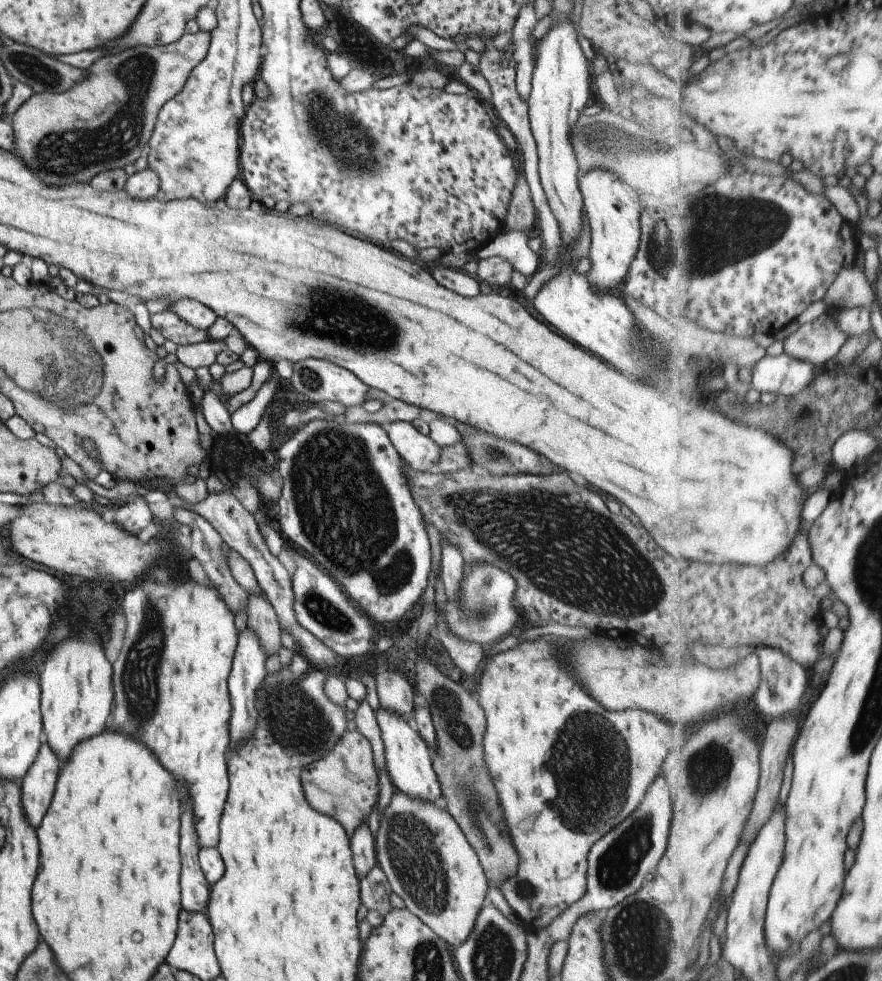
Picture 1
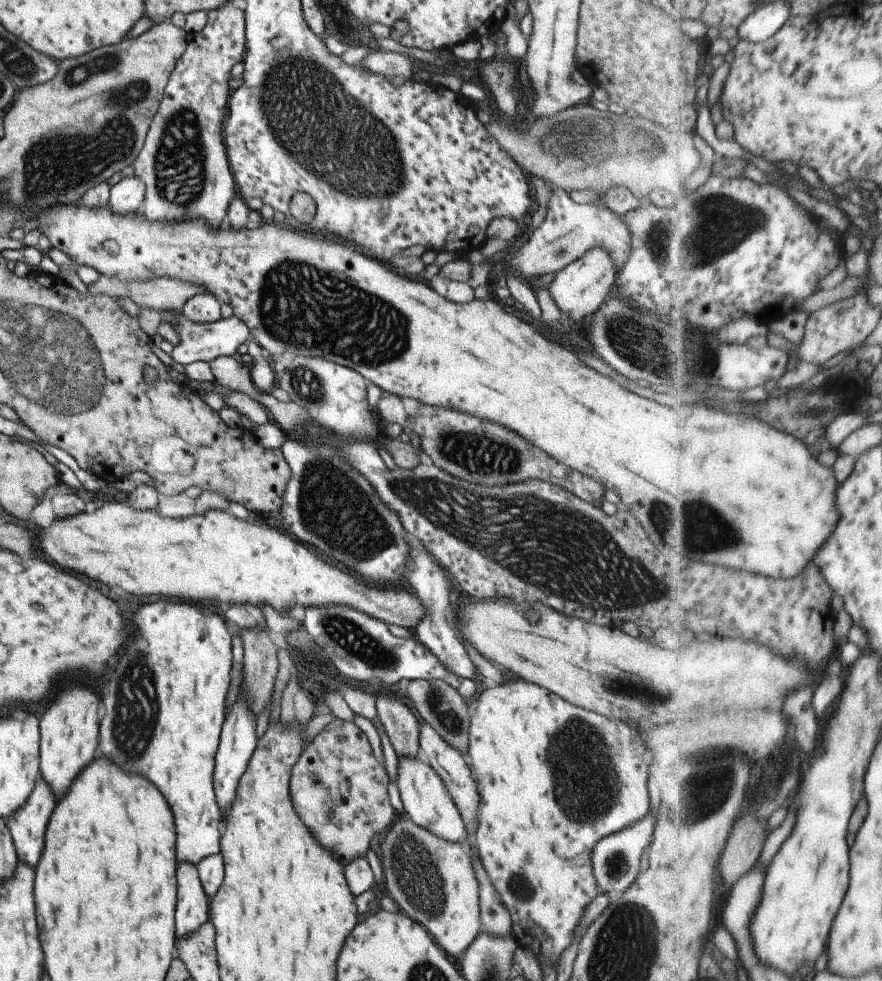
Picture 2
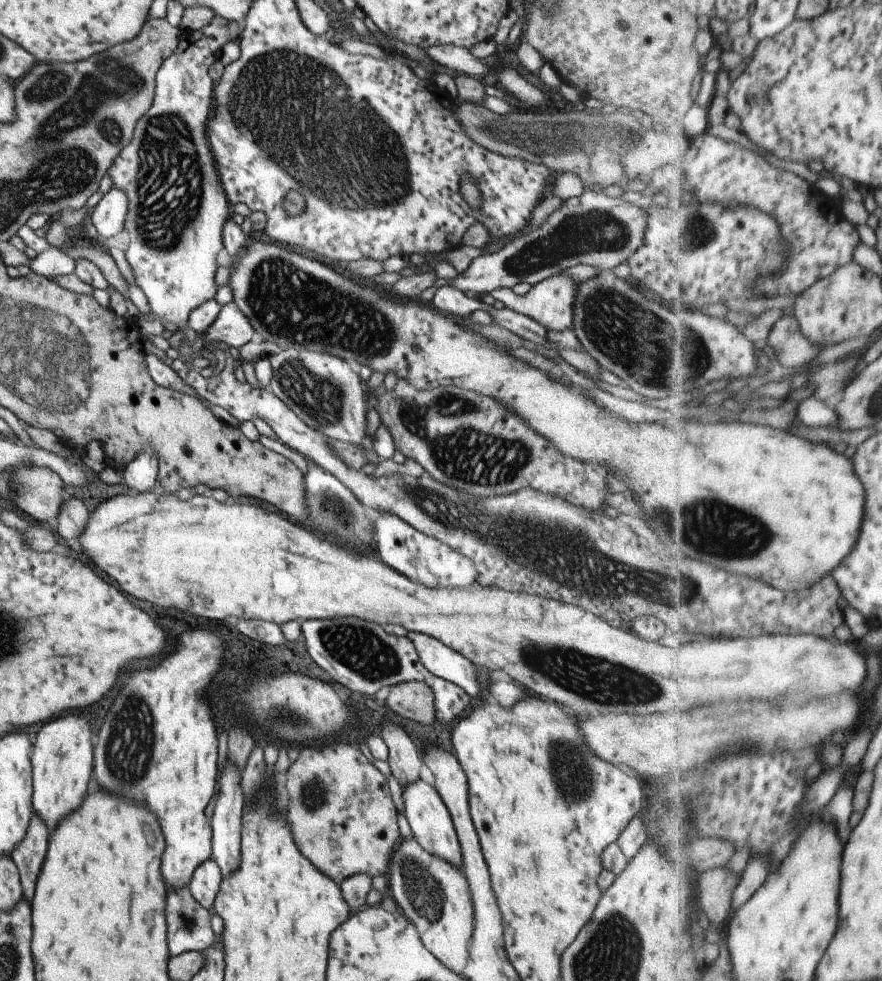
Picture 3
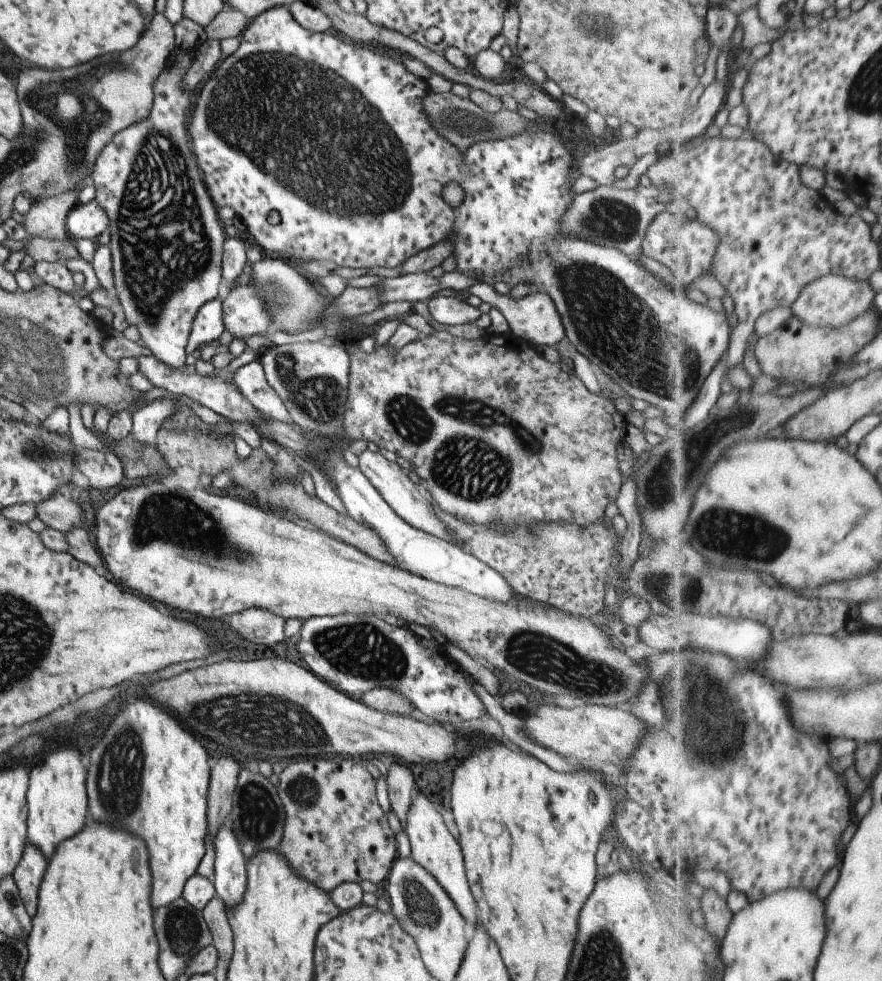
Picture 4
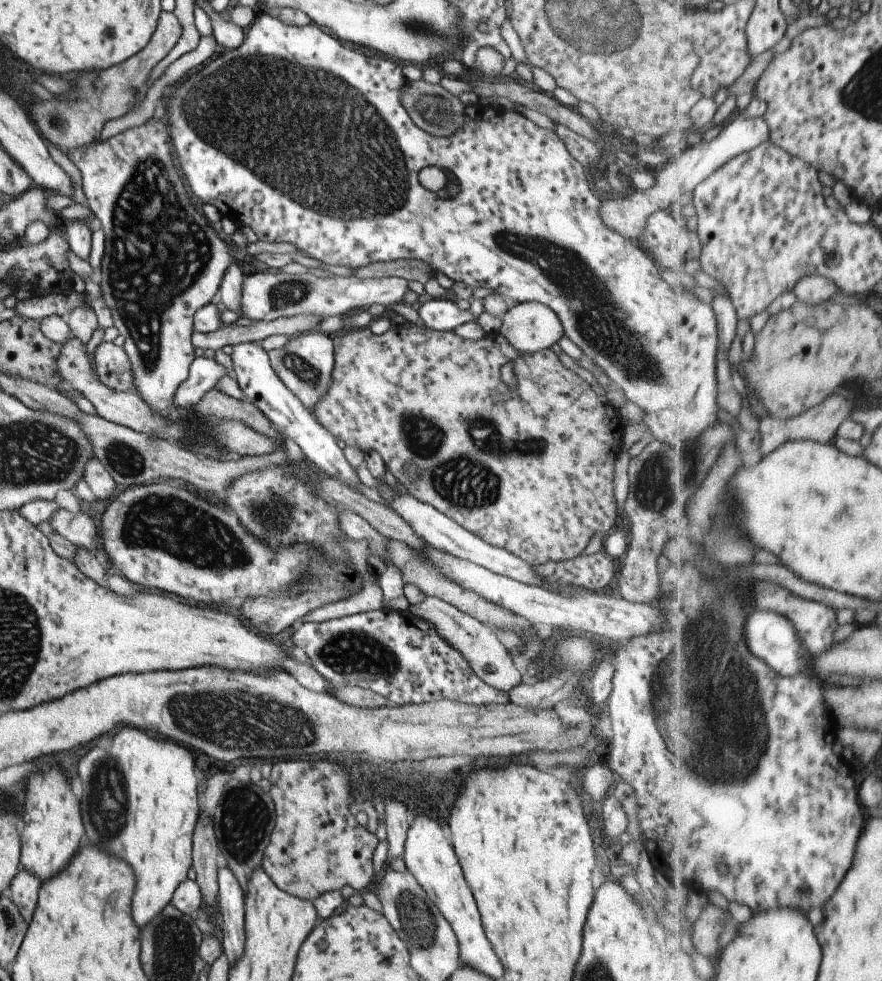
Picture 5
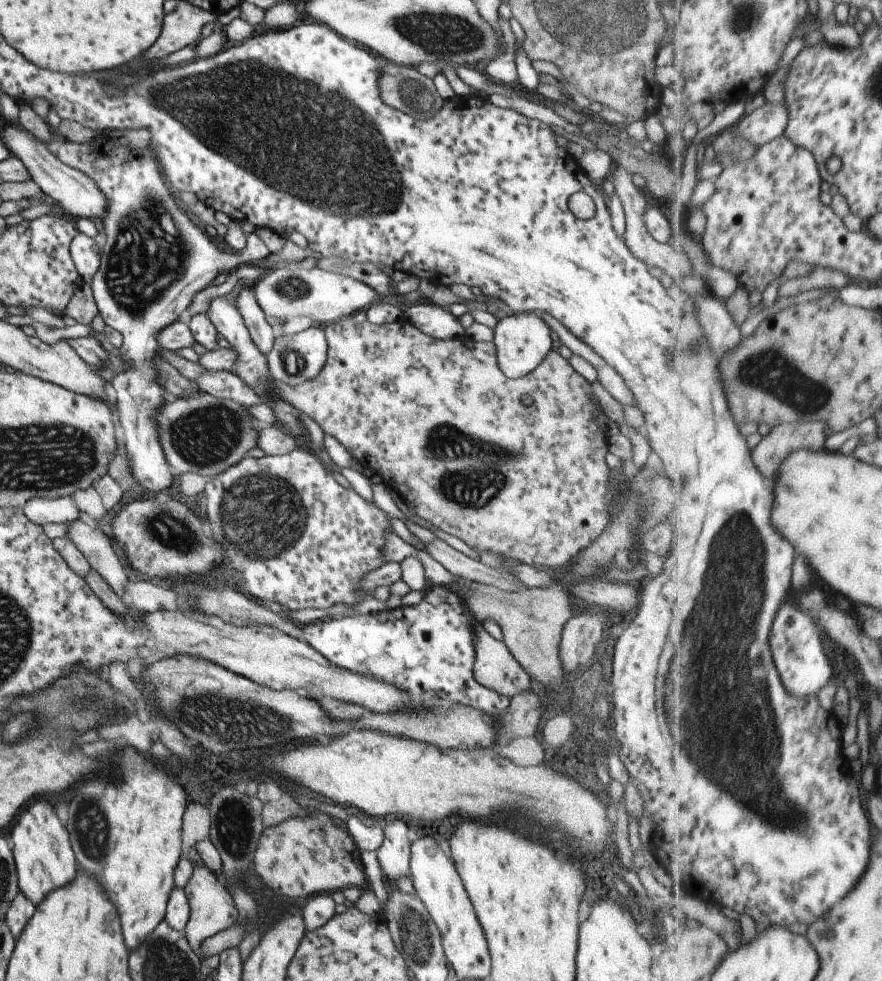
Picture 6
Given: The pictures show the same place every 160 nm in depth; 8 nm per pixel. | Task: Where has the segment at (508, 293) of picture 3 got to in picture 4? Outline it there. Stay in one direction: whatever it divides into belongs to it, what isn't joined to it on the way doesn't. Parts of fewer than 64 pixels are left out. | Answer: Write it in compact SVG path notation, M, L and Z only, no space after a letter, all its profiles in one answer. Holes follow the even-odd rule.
M477 282L468 291L479 297L482 302L487 302L494 306L497 313L504 315L506 322L509 324L509 334L511 336L525 341L526 344L532 344L538 350L541 350L544 346L554 346L566 338L565 328L562 324L561 316L558 314L558 309L554 301L546 293L536 291L515 299L508 293L505 295L499 294L494 289L494 285L489 285L485 282Z

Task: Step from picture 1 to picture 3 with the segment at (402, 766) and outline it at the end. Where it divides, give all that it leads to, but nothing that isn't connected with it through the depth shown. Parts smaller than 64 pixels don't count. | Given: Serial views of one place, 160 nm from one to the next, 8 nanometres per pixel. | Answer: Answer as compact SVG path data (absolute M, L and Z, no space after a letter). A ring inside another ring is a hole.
M419 778L403 788L402 798L405 816L419 845L427 853L435 854L436 857L443 858L462 869L461 848L453 825L452 815L436 787Z

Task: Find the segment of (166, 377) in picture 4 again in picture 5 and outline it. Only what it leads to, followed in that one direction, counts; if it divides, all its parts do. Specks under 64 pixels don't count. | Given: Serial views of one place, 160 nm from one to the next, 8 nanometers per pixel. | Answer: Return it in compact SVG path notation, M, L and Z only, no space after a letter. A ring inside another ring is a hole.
M102 342L96 349L96 376L115 391L136 391L131 360L123 346Z

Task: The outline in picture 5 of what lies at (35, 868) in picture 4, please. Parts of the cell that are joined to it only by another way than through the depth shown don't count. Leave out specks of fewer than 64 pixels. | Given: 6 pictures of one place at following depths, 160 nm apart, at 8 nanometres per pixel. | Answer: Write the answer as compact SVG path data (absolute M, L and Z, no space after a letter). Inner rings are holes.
M20 867L8 888L10 898L19 908L20 914L29 923L37 907L41 878Z

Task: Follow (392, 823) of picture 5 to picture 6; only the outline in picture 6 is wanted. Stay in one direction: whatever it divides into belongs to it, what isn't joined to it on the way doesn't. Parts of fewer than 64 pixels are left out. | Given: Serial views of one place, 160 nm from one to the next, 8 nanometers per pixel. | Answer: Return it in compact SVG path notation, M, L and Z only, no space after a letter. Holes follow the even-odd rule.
M393 819L383 830L385 837L382 846L376 851L383 874L390 880L397 880L400 876L409 875L409 860L412 846L406 822Z

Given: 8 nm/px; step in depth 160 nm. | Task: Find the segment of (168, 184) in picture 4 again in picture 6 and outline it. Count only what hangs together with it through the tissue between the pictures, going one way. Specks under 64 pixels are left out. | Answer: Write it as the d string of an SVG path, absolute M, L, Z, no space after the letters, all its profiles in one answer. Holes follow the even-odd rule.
M99 133L92 142L86 144L78 144L66 139L60 142L54 140L50 143L43 143L64 164L82 171L88 178L91 178L109 202L102 218L106 242L101 250L101 263L93 276L91 289L102 320L122 334L123 342L116 352L119 353L123 362L128 362L126 370L118 371L110 380L117 392L116 404L123 428L126 458L130 464L128 468L136 484L140 484L145 491L157 495L170 488L174 478L164 458L162 446L158 442L158 426L154 422L154 414L158 406L162 406L162 402L166 399L164 388L158 382L158 370L154 366L156 350L159 349L156 336L164 326L170 326L172 322L176 322L178 316L192 304L194 296L210 286L220 273L234 270L234 268L238 269L257 260L264 260L271 253L255 233L246 235L246 247L235 255L220 250L210 240L207 232L200 230L180 210L172 192L162 180L160 165L149 147L132 152L130 148L115 143L104 133Z

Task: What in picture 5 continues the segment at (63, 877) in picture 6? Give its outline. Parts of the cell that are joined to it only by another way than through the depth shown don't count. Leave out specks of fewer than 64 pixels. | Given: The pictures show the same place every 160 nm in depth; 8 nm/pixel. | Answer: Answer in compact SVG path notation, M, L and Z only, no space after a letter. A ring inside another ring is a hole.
M52 766L46 772L36 772L30 776L28 796L24 800L24 830L20 835L20 862L26 870L39 876L41 882L56 876L66 868L70 859L80 848L80 838L84 836L84 823L80 802L70 788L68 776L60 766Z

